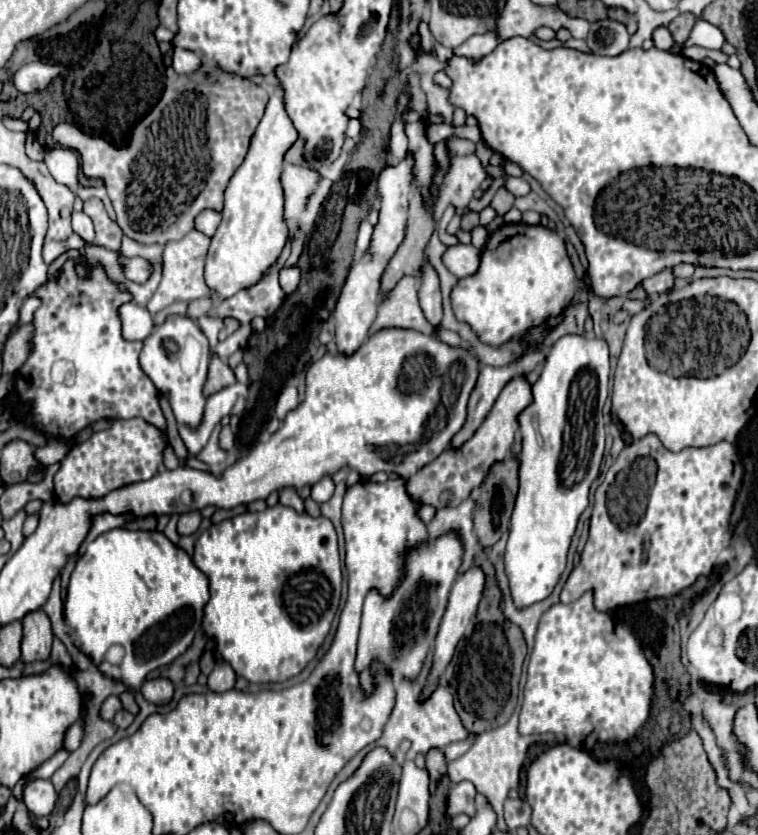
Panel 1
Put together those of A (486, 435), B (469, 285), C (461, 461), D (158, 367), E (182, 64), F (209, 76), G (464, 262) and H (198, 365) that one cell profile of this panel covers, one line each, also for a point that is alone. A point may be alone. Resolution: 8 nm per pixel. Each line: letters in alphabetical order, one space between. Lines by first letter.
A C
B
D H
E
F
G

